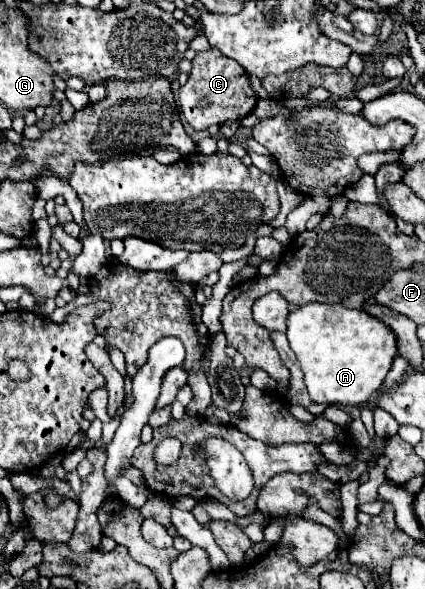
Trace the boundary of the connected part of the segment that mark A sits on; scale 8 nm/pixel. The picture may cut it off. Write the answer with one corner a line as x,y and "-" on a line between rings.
309,303
289,313
287,339
305,373
305,385
315,403
323,405
363,405
371,393
381,389
397,353
397,341
391,329
363,309
347,309
341,303

